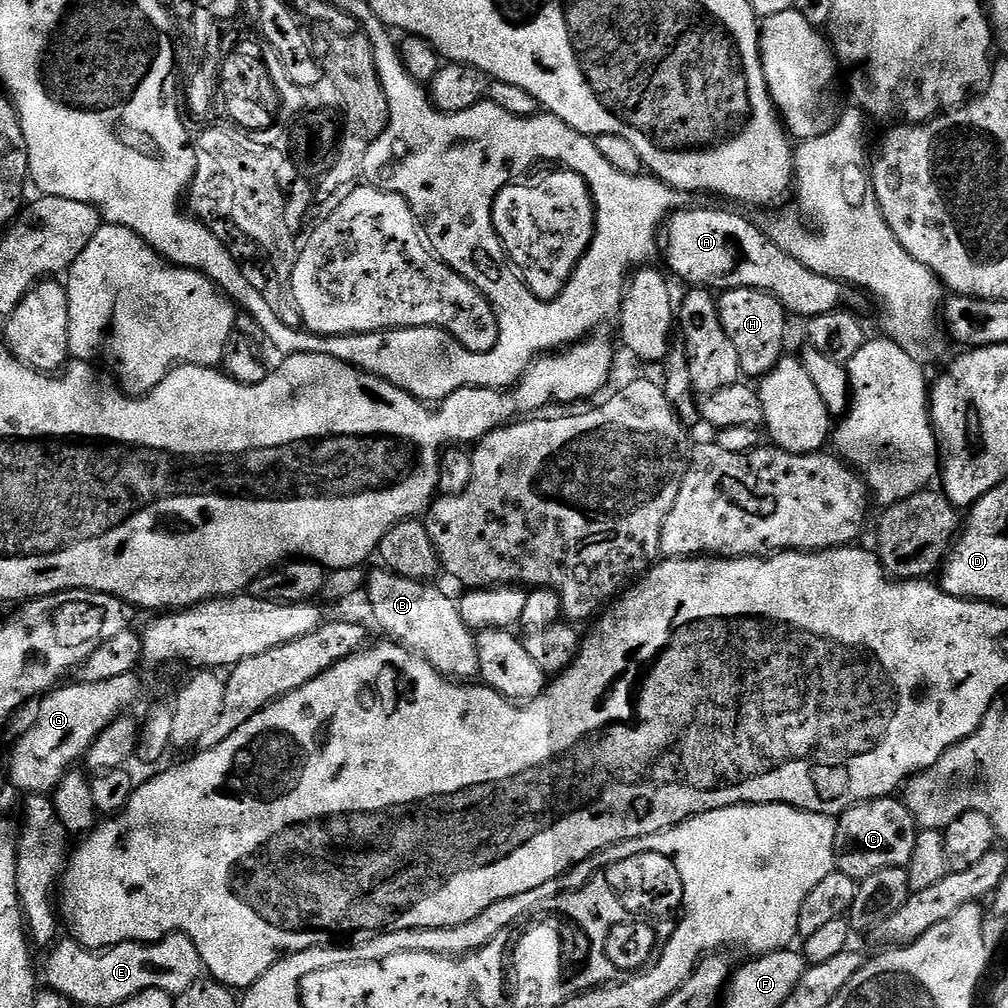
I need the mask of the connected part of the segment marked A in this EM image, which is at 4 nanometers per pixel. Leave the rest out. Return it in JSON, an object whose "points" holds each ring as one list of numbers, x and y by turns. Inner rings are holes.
{"points":[[681,207,679,210,673,211,672,215,668,217,666,223,662,228,662,260,668,263,667,271,671,273,673,277,677,276,680,280,685,280,686,283,692,284,688,286,699,286,704,290,727,290,729,288,753,288,754,290,762,290,768,292,774,298,778,298,778,302,782,302,784,311,791,314,793,317,796,316,812,316,808,318,819,318,827,316,828,313,837,311,841,307,840,300,845,300,847,307,852,310,856,310,856,307,860,304,861,293,856,290,849,290,841,281,830,278,829,276,823,276,818,274,814,270,810,270,806,266,802,266,802,262,798,262,798,258,794,258,790,254,786,254,786,250,782,250,782,246,778,246,768,236,767,231,763,227,760,228,756,224,751,224,744,216,739,216,736,212,727,212,724,208,684,208]]}

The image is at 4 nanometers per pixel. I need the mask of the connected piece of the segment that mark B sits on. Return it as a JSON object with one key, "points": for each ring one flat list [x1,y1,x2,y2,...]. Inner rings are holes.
{"points":[[376,566,366,576,366,593,372,616,391,643,418,654,453,682,475,681,480,674,476,637,472,629,462,622,459,603,436,586,432,582,402,578,383,566]]}

